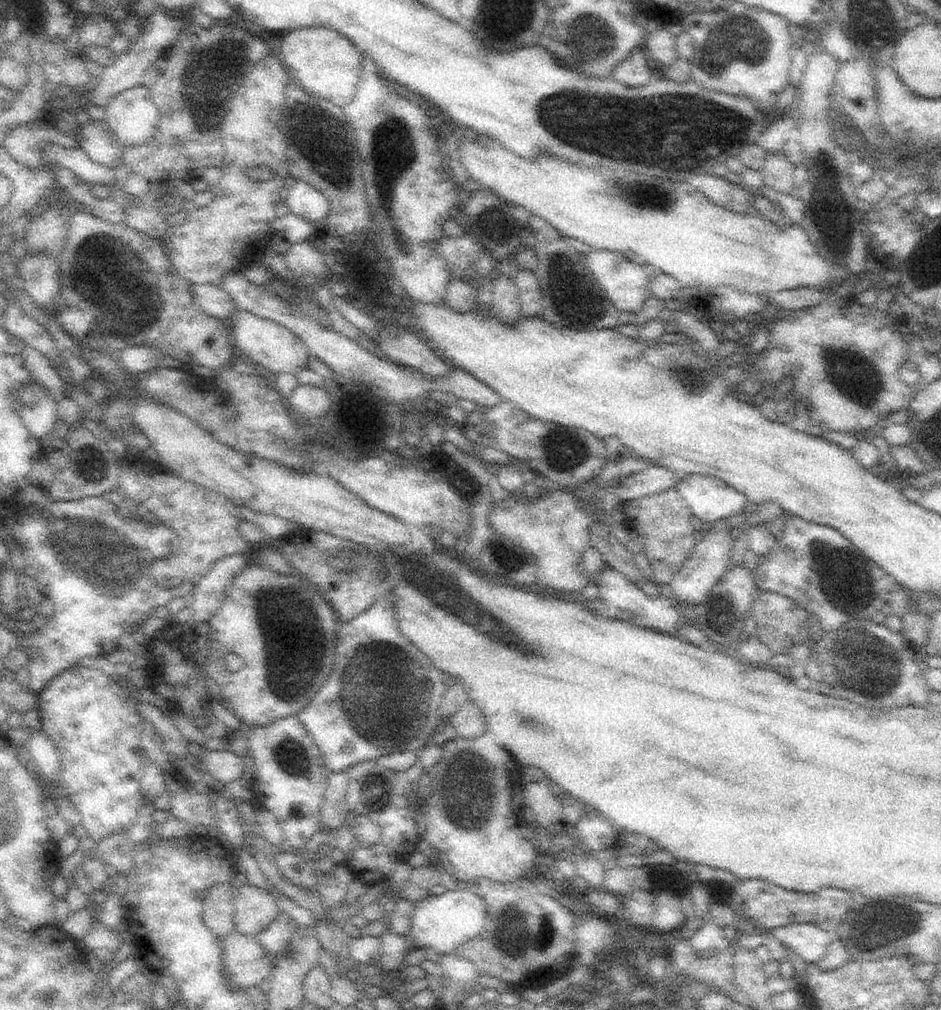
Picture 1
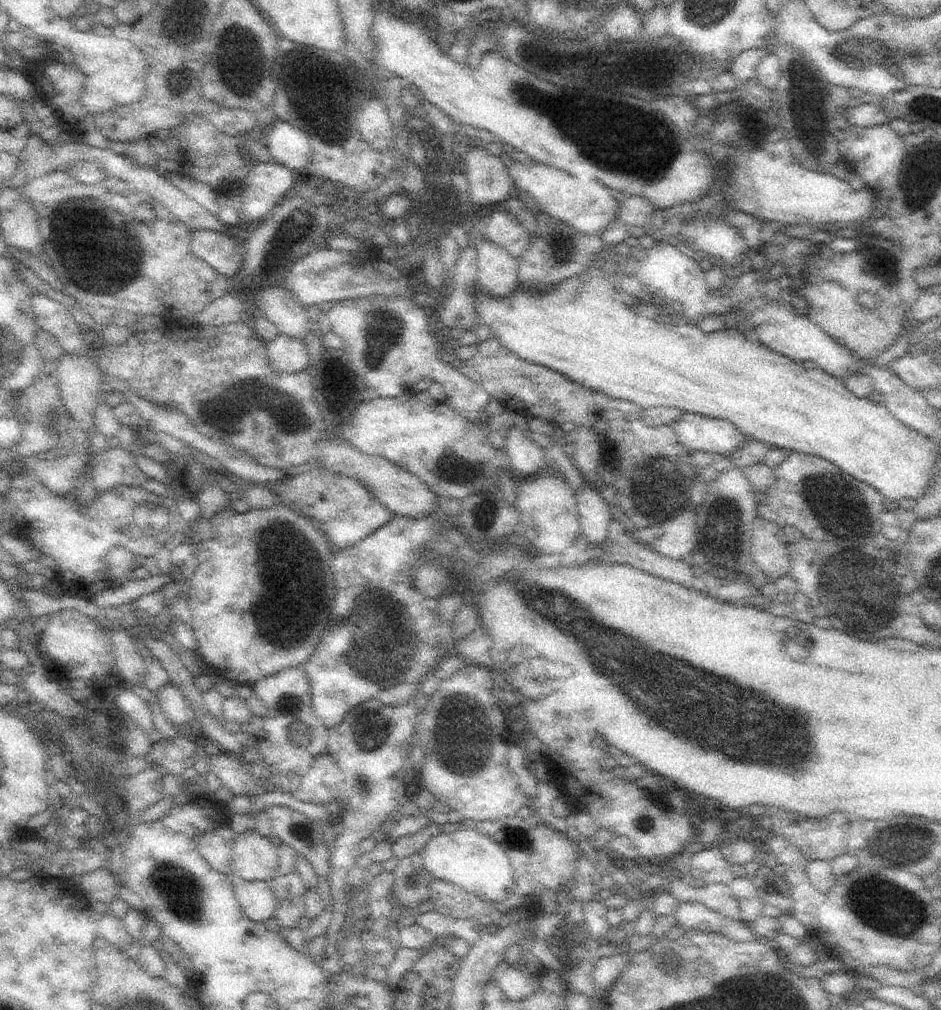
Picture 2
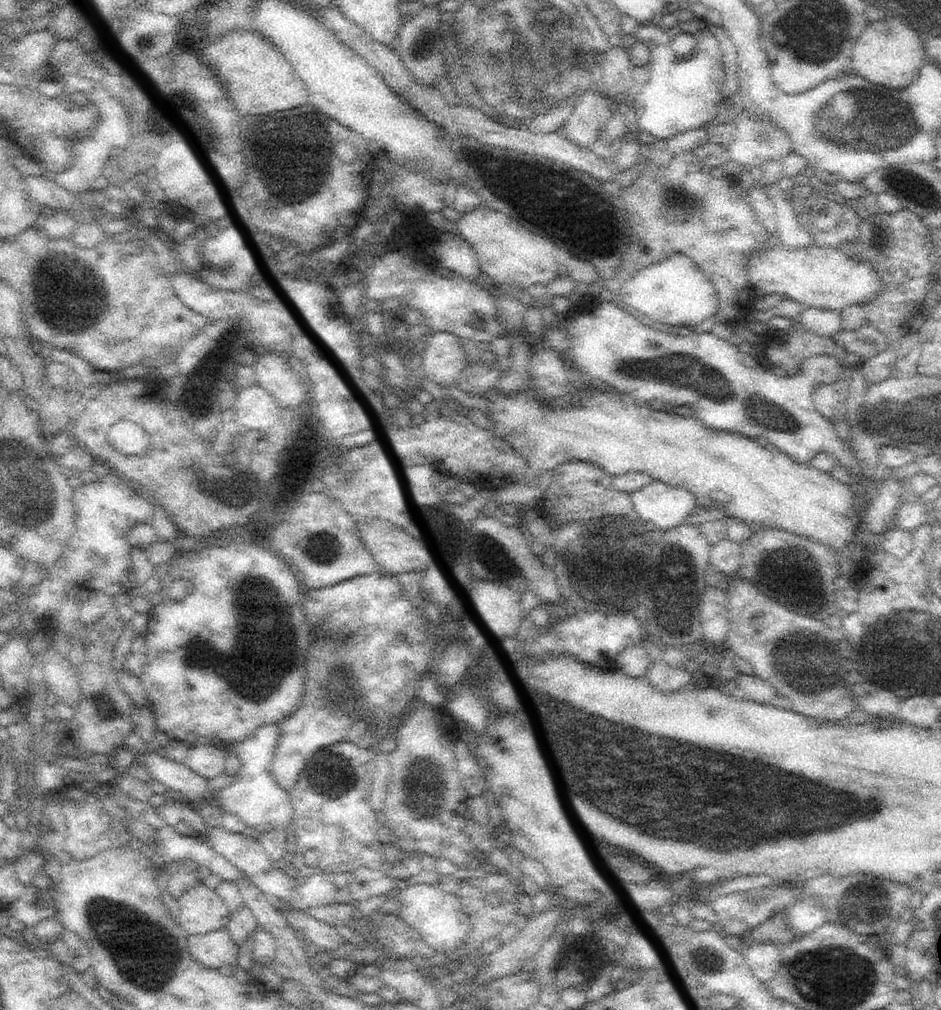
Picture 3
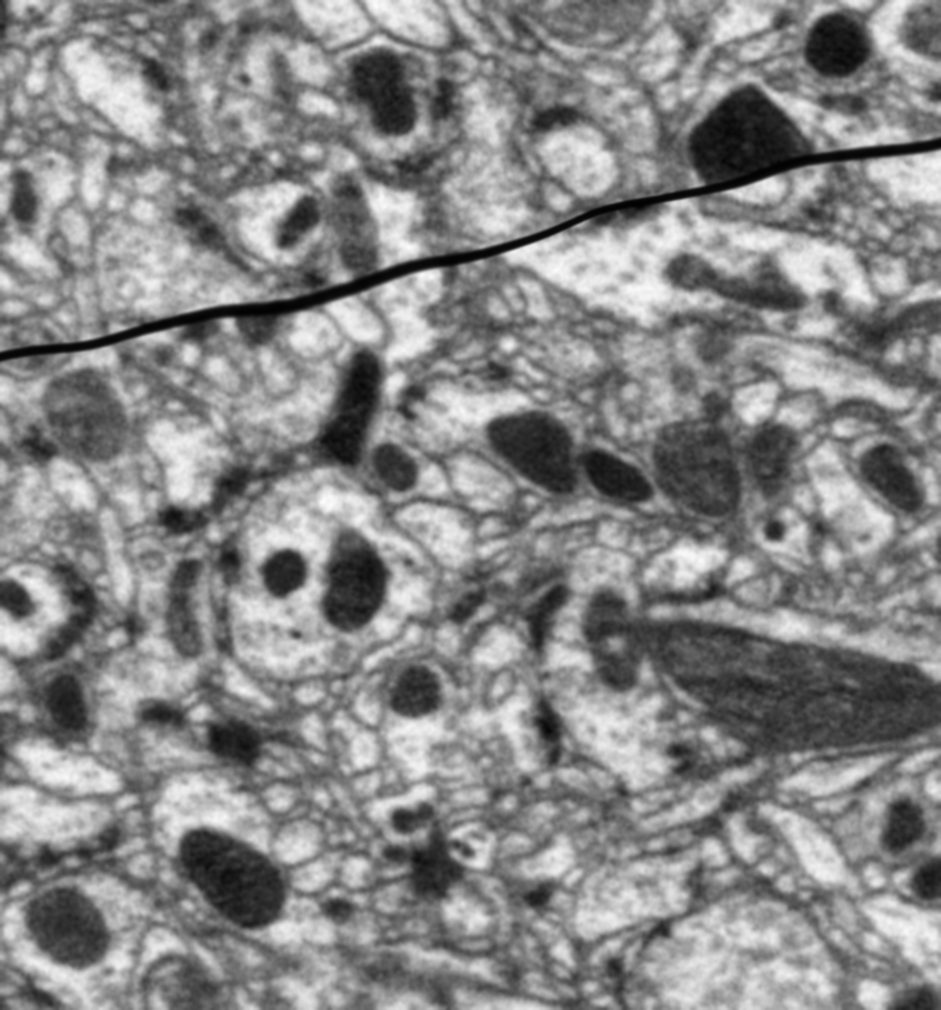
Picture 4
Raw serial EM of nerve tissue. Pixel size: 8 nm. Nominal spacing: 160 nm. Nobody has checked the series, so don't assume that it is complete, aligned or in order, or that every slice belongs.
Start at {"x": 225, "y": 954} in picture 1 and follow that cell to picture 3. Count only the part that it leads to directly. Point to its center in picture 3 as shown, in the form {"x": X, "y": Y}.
{"x": 216, "y": 950}

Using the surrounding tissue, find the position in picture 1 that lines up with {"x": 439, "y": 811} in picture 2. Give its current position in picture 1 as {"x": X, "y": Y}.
{"x": 435, "y": 871}

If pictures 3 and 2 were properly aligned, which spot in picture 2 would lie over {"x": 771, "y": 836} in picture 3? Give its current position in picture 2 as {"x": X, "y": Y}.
{"x": 825, "y": 766}

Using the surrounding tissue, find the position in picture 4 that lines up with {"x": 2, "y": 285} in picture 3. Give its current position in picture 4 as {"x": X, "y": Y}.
{"x": 68, "y": 240}

